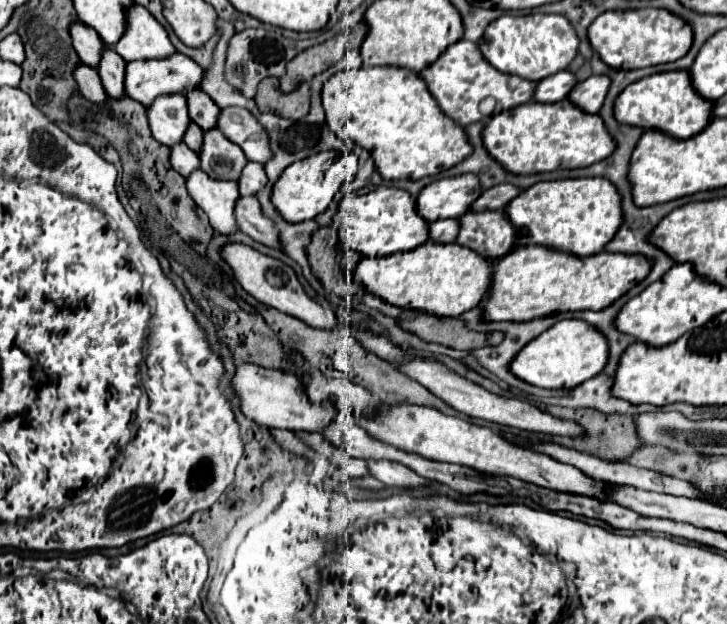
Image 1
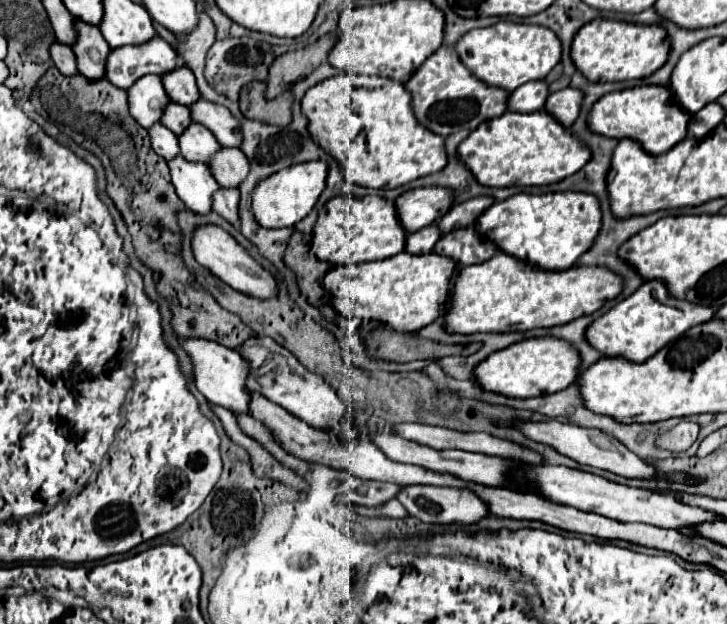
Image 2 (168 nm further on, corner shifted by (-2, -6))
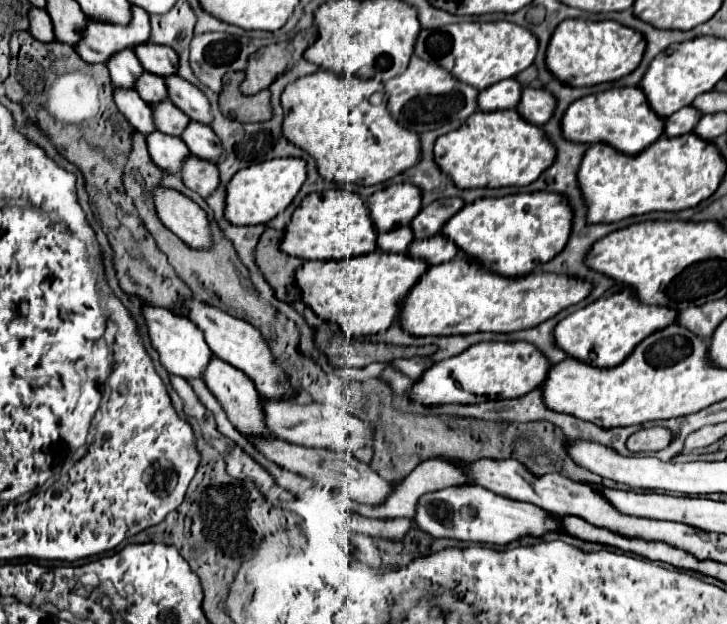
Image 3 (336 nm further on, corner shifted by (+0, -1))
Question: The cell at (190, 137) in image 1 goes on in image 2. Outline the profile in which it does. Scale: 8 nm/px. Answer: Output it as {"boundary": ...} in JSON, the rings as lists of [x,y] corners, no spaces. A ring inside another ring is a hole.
{"boundary":[[[169,102],[163,110],[163,116],[161,116],[161,124],[165,124],[171,132],[181,132],[183,128],[187,128],[187,124],[191,124],[191,118],[189,118],[189,108],[187,106],[179,106],[177,102]]]}

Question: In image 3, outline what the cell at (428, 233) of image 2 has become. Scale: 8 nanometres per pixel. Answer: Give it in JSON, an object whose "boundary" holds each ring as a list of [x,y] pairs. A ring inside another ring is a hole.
{"boundary":[[[397,227],[387,233],[379,233],[379,249],[385,253],[405,253],[409,249],[409,243],[413,243],[415,235],[411,227]]]}

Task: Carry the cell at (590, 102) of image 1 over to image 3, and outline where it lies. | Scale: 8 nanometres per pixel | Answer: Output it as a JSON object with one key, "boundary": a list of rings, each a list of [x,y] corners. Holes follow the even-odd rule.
{"boundary":[[[525,87],[517,111],[521,111],[521,115],[529,119],[529,123],[537,123],[543,127],[553,117],[555,107],[557,107],[557,99],[551,91]]]}

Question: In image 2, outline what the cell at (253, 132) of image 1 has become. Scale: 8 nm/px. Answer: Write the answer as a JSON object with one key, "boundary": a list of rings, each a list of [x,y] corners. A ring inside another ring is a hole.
{"boundary":[[[199,98],[197,102],[191,104],[189,110],[191,110],[191,120],[203,124],[217,138],[221,146],[239,148],[243,140],[239,132],[239,122],[231,116],[231,112],[225,106]]]}

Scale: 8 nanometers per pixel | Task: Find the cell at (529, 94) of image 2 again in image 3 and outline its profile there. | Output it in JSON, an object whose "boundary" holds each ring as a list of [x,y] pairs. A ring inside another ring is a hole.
{"boundary":[[[517,79],[499,81],[479,93],[479,99],[477,99],[479,109],[481,111],[497,111],[497,109],[509,109],[509,107],[515,109],[519,105],[521,91],[523,91],[523,85]]]}

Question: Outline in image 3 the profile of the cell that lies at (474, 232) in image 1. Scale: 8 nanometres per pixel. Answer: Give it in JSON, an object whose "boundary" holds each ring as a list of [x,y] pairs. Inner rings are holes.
{"boundary":[[[437,233],[427,239],[415,239],[407,253],[411,257],[425,259],[429,265],[439,265],[439,263],[447,263],[453,257],[457,257],[459,247],[451,239],[447,239],[445,235]]]}

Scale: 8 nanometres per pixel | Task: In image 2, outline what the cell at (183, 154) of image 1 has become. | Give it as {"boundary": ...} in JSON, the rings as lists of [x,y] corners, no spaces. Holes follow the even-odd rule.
{"boundary":[[[153,124],[149,130],[149,138],[151,138],[151,148],[163,156],[165,160],[169,160],[169,156],[179,156],[179,144],[177,144],[177,136],[165,128],[163,124]]]}

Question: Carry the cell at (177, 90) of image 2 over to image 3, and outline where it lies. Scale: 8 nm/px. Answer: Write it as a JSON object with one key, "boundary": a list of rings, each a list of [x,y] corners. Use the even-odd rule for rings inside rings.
{"boundary":[[[147,43],[147,45],[135,47],[135,53],[137,53],[141,65],[145,67],[145,71],[149,71],[153,75],[161,75],[161,77],[177,75],[179,59],[171,47]]]}

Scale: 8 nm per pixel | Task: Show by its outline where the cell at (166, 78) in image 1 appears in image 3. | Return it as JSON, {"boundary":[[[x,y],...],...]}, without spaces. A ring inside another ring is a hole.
{"boundary":[[[133,7],[133,19],[125,27],[89,19],[83,39],[75,49],[87,63],[107,63],[117,51],[133,49],[141,43],[151,43],[149,15],[141,7]]]}

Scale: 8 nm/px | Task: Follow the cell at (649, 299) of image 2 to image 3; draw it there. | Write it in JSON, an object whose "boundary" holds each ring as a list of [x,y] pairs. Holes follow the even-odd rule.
{"boundary":[[[617,283],[595,303],[589,303],[587,307],[567,315],[555,327],[555,343],[579,361],[595,367],[615,367],[633,353],[637,343],[653,335],[653,331],[661,331],[661,327],[673,325],[677,315],[679,311],[669,311],[669,307],[649,307],[641,303],[633,287]]]}

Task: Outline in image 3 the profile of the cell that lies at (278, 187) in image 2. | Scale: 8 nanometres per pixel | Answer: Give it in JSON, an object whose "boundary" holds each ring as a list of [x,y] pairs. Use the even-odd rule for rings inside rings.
{"boundary":[[[297,157],[271,159],[239,171],[227,187],[227,219],[233,225],[259,225],[269,223],[285,211],[307,179],[307,163]]]}

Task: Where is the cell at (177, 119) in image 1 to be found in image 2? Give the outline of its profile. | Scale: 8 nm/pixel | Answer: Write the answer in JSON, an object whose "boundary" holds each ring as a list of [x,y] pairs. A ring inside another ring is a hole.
{"boundary":[[[147,74],[133,82],[133,86],[127,90],[127,100],[129,100],[131,116],[143,128],[149,128],[151,124],[161,120],[161,112],[167,106],[169,96],[159,76]]]}

